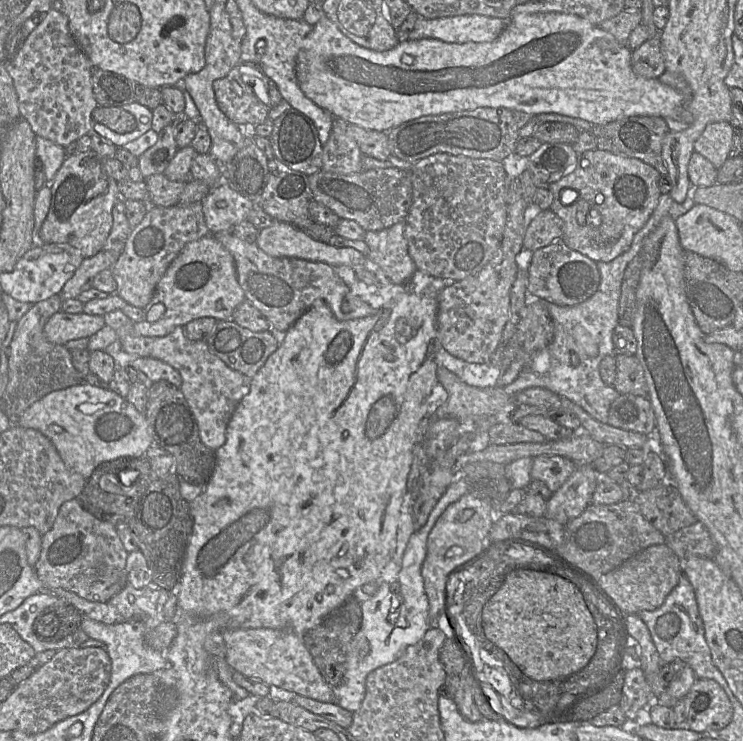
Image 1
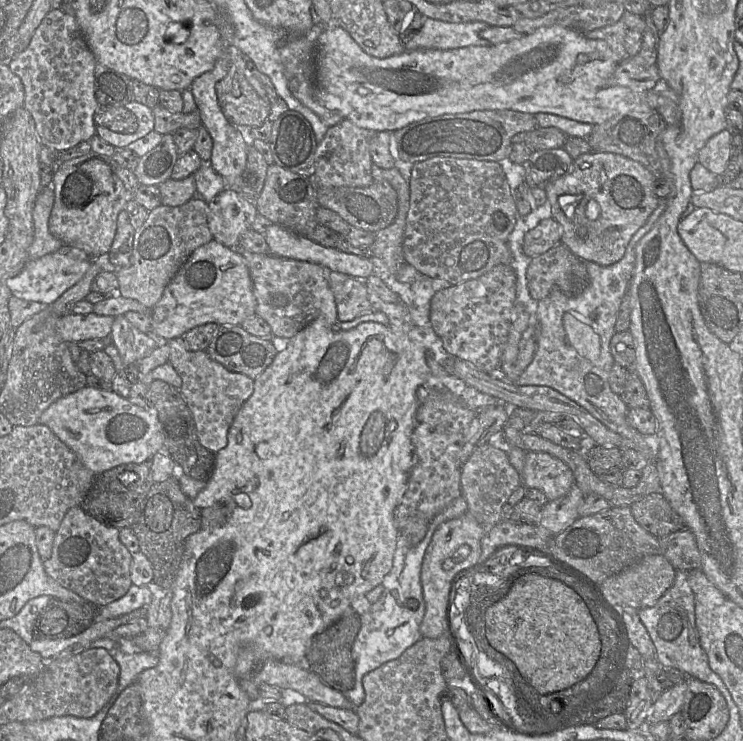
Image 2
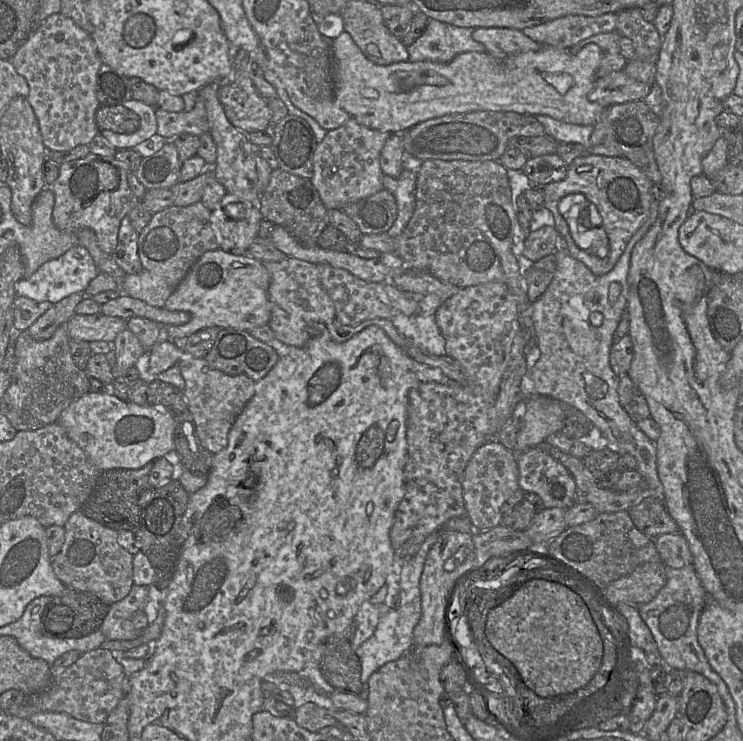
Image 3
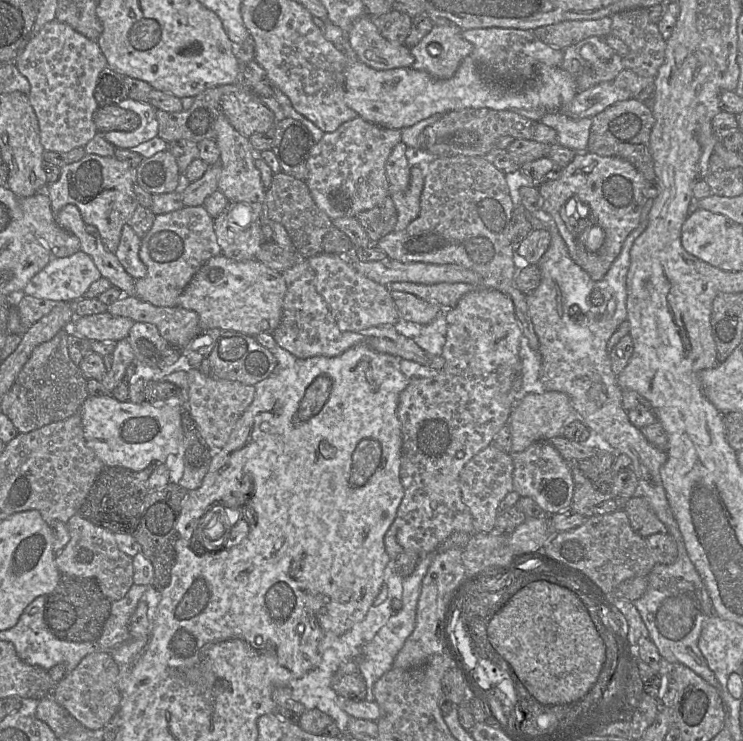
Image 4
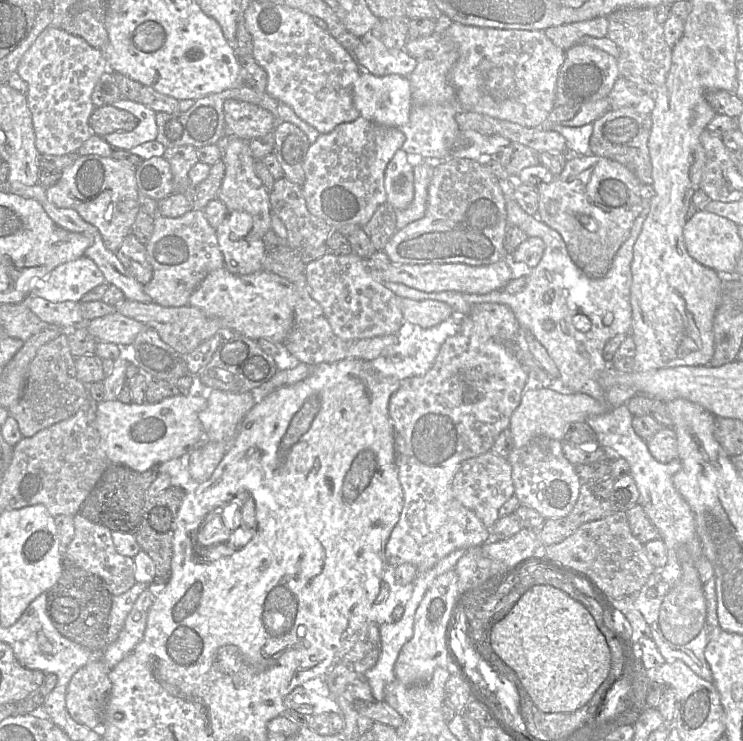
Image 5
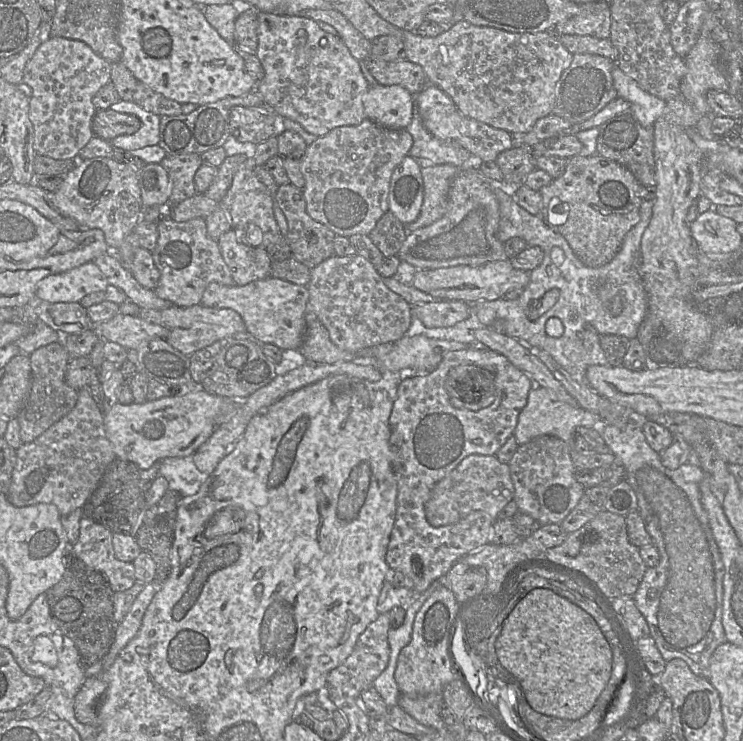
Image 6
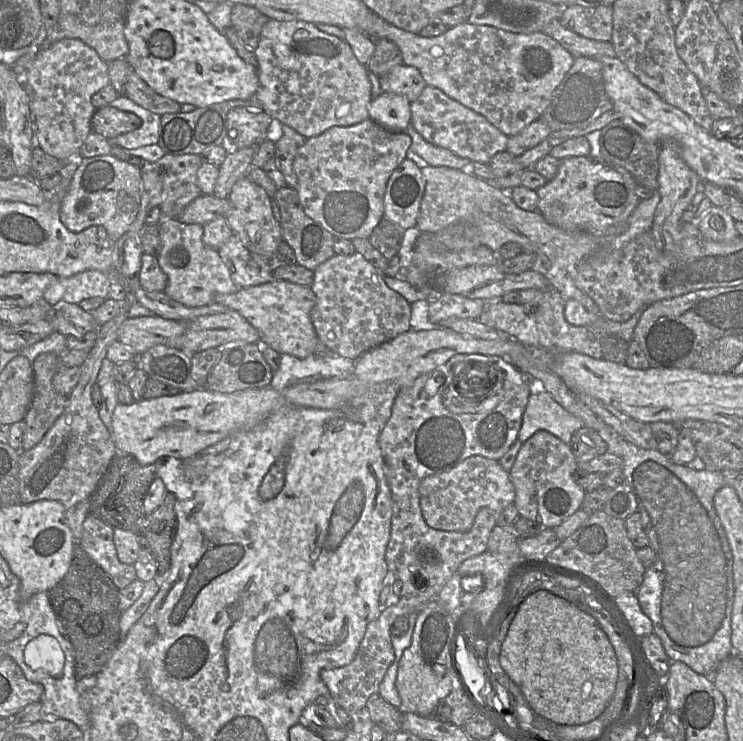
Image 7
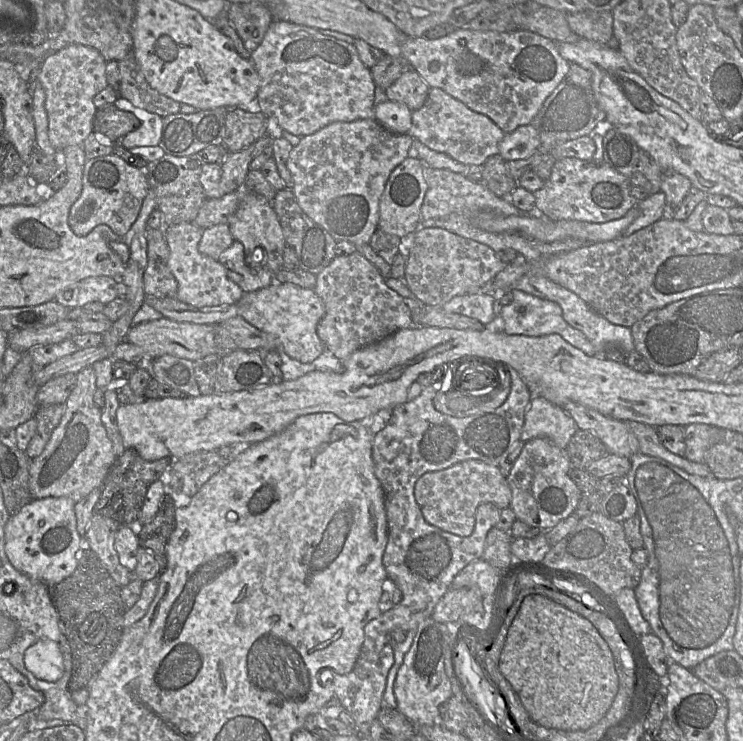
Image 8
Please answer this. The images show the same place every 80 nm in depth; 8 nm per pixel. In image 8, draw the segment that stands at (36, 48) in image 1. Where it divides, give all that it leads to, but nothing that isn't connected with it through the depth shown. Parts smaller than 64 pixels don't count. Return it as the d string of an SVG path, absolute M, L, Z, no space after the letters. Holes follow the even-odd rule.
M71 44L46 58L40 67L38 81L42 85L46 99L45 109L48 117L48 137L56 150L63 150L72 145L82 146L85 139L93 131L93 120L98 108L95 106L94 97L107 87L106 61L94 48L80 44Z

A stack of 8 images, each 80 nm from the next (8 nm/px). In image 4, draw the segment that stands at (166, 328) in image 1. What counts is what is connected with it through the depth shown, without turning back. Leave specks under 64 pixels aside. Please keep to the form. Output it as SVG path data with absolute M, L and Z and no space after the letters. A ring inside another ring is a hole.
M223 254L210 258L194 274L177 300L177 306L195 311L202 331L217 328L249 336L272 333L278 327L286 283L282 274L260 261L235 261Z

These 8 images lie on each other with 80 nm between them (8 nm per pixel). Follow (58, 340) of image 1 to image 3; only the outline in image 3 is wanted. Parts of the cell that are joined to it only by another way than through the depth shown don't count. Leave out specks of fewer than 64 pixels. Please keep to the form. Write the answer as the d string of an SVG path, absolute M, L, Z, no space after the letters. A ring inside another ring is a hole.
M76 313L66 323L66 328L73 340L114 342L117 335L127 328L127 320L102 313Z

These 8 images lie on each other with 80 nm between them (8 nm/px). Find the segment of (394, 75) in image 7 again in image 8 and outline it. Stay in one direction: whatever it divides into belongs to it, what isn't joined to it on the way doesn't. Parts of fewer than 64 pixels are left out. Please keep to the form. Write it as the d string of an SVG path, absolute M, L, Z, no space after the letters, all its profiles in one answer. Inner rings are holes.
M407 67L385 92L388 100L405 104L411 111L421 108L427 100L430 87L412 68Z

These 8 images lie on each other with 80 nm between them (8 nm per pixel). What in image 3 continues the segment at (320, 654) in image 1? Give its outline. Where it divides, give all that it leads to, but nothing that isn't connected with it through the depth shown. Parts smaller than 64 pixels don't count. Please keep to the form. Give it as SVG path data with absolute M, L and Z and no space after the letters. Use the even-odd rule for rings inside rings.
M354 623L321 643L319 668L336 690L359 695L362 690L361 664L351 645L353 632Z

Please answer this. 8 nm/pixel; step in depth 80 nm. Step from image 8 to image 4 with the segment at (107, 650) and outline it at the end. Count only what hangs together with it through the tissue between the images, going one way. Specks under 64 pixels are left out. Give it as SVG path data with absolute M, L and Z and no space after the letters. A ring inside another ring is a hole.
M61 574L56 588L46 596L44 622L57 638L71 642L98 642L110 616L112 600L103 594L96 580Z

